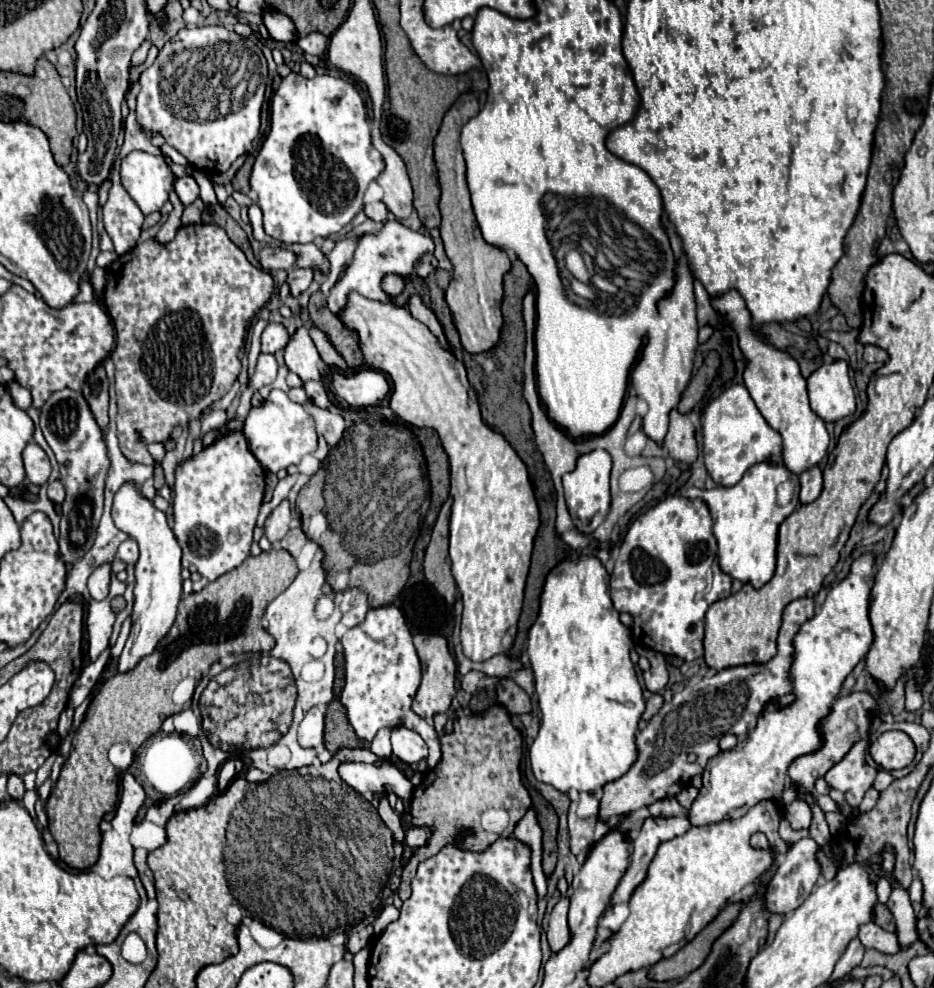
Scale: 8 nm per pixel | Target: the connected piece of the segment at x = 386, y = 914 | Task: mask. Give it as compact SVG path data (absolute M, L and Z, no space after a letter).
M393 905L385 906L373 923L374 934L376 936L380 936L388 924L396 921L399 918L399 914L399 910L396 909Z

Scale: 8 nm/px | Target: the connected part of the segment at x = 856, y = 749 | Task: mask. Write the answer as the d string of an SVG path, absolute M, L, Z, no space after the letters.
M868 738L858 740L848 750L848 756L844 756L840 764L834 764L824 776L828 786L844 792L848 804L854 808L858 808L862 796L866 794L866 790L872 786L876 778L876 768L866 764L866 746L868 746Z

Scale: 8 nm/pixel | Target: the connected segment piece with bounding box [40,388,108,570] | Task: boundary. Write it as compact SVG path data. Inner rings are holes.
M70 388L54 392L50 400L40 408L40 428L50 448L56 454L62 482L66 488L66 500L62 504L62 516L60 516L62 520L58 536L58 556L60 560L64 560L64 564L70 570L74 562L80 560L80 556L84 556L88 548L92 548L96 536L96 524L100 522L102 516L104 478L108 472L106 442L88 410L84 396Z

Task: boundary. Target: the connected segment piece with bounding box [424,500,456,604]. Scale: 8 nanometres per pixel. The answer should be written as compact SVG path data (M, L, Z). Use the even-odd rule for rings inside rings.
M446 500L446 504L440 508L438 520L432 528L432 540L424 556L424 576L448 604L454 604L456 584L450 572L450 558L448 558L448 518L450 518L450 500Z

